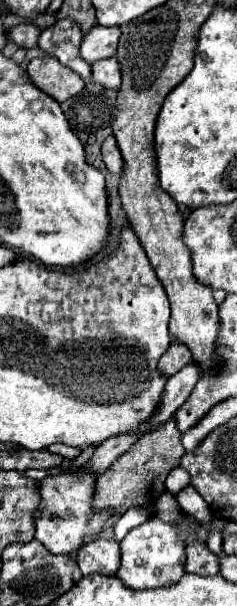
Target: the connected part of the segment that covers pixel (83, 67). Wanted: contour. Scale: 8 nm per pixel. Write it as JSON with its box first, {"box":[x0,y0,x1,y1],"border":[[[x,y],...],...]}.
{"box":[38,20,92,82],"border":[[[60,20],[52,28],[46,28],[40,38],[38,46],[46,52],[56,56],[64,66],[72,68],[76,74],[82,76],[84,82],[92,80],[92,70],[90,66],[80,58],[80,42],[82,42],[82,32],[72,24],[72,20]]]}

